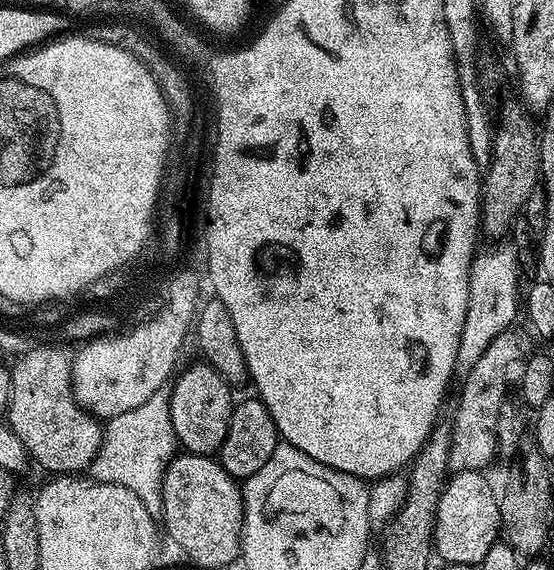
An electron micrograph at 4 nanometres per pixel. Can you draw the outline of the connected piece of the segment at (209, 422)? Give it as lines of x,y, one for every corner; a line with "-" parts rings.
199,361
193,367
175,376
168,395
170,421
174,425
177,444
190,455
211,455
219,452
230,425
234,398
228,390
230,384
207,361

